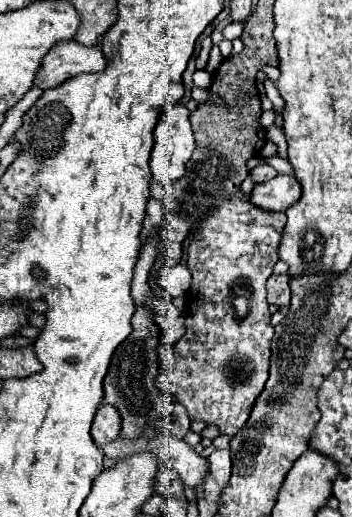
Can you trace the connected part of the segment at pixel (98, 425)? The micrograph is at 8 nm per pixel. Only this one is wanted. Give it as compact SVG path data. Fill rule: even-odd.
M103 403L93 419L93 427L91 427L91 437L97 445L105 445L111 443L113 439L119 437L121 431L121 415L115 407Z

